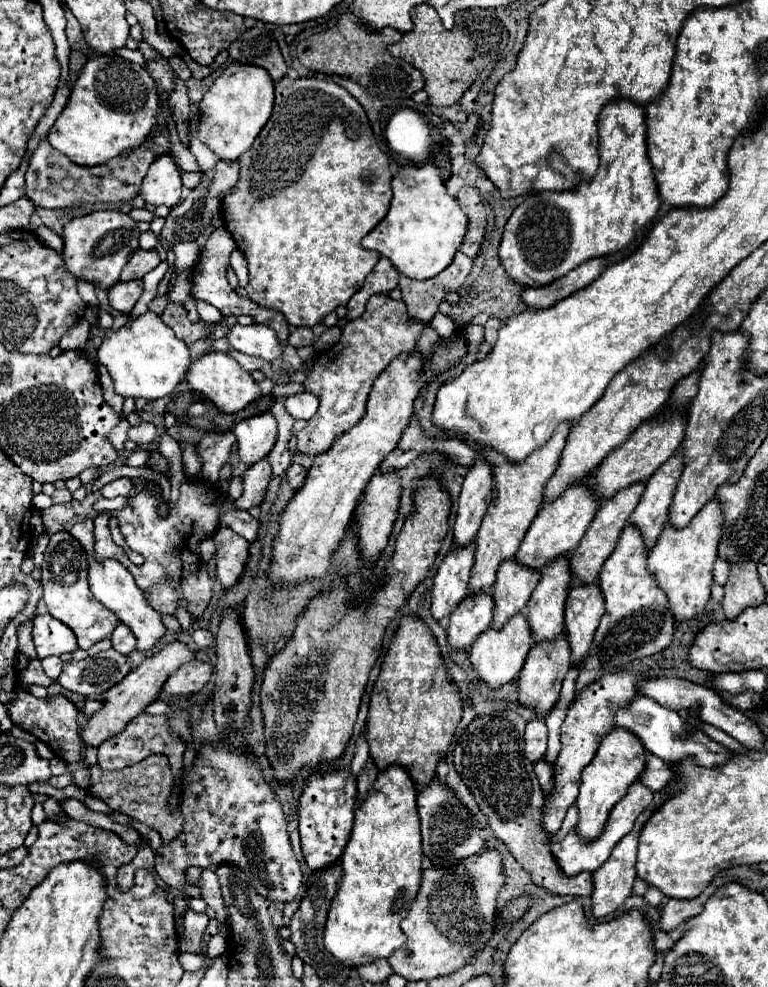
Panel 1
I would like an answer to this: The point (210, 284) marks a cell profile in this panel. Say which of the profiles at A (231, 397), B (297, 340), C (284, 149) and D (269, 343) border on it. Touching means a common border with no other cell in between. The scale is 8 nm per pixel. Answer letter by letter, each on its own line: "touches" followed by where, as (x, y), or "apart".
A: apart
B: touches (288, 335)
C: touches (270, 309)
D: touches (272, 329)

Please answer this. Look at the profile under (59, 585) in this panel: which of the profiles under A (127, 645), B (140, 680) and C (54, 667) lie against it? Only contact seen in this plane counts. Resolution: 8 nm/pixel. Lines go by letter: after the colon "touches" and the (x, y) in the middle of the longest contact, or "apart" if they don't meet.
A: touches (114, 629)
B: apart
C: apart

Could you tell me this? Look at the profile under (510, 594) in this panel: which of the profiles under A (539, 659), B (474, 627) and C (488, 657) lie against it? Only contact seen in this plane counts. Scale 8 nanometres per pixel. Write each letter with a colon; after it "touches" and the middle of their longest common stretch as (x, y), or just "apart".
A: apart
B: touches (493, 609)
C: touches (507, 623)

